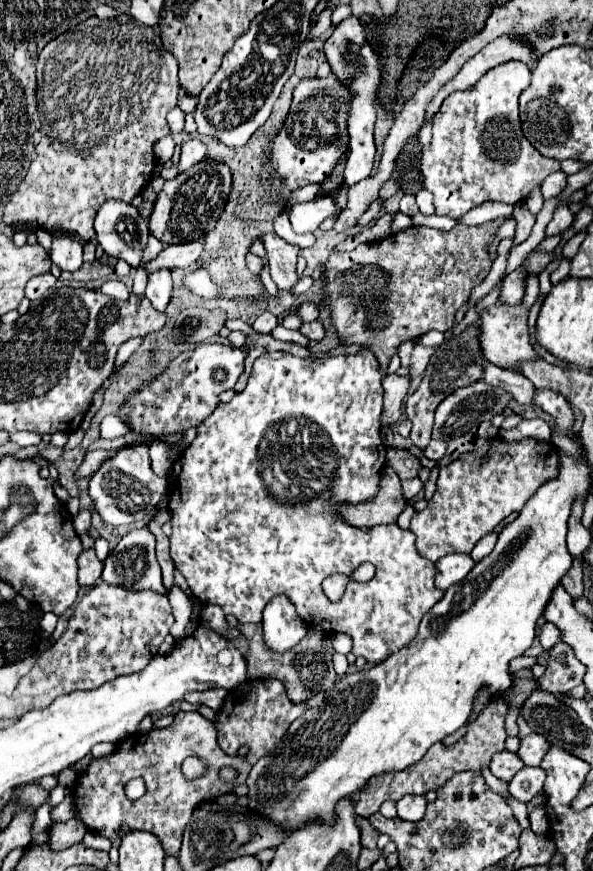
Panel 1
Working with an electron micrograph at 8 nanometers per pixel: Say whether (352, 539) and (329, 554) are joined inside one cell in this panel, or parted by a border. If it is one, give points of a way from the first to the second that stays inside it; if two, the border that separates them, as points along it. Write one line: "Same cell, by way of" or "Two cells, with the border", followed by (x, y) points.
Same cell, by way of (338, 557)

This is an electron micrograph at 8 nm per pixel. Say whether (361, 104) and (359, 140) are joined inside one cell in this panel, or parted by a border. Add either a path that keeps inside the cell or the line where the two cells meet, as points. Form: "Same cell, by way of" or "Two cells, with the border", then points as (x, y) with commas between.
Same cell, by way of (360, 122)

